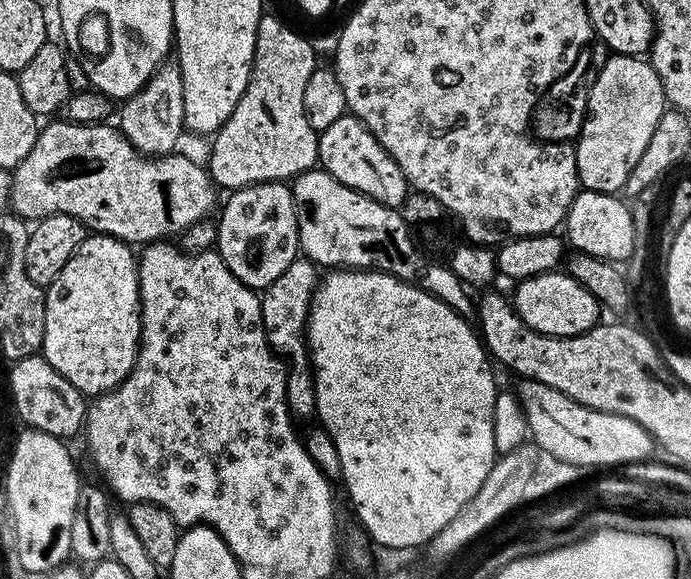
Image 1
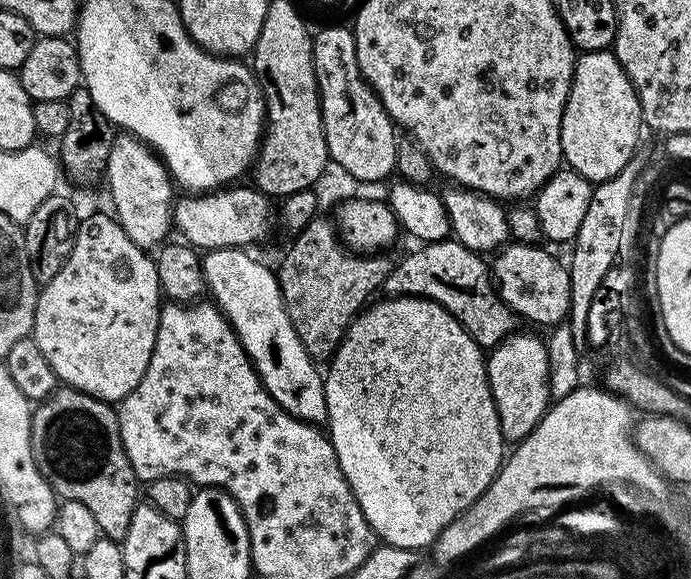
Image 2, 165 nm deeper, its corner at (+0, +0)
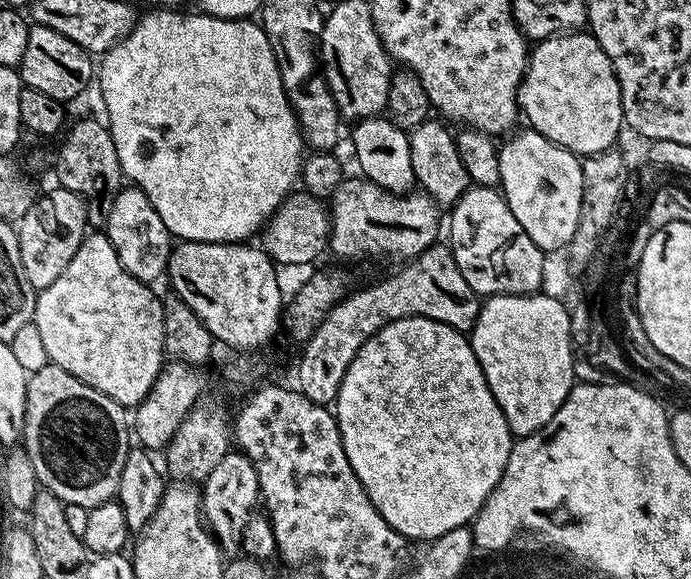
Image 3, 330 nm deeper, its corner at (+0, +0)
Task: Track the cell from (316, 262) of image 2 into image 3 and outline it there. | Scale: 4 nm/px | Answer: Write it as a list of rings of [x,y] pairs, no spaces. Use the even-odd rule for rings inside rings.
[[[363,176],[345,178],[341,184],[334,190],[330,199],[330,219],[332,222],[332,234],[328,238],[328,248],[340,260],[360,260],[363,256],[397,256],[400,262],[407,262],[413,256],[421,256],[427,248],[437,243],[442,236],[442,216],[440,220],[441,205],[437,204],[431,196],[427,196],[422,190],[413,190],[407,194],[399,192],[391,192],[390,190],[382,190],[382,186],[378,186],[374,182],[365,180]]]

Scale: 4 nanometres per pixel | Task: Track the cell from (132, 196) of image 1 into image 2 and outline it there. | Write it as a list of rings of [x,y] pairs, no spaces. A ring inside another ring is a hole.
[[[232,186],[229,187],[227,190],[213,190],[211,192],[205,192],[203,194],[184,194],[184,197],[177,199],[175,201],[174,207],[172,209],[172,218],[174,221],[174,228],[175,231],[180,231],[185,241],[191,247],[197,250],[211,250],[214,248],[243,248],[247,249],[249,246],[248,244],[256,244],[259,240],[264,240],[267,238],[268,235],[272,232],[272,204],[273,201],[269,199],[269,197],[265,196],[263,192],[260,191],[259,188],[255,186],[249,186],[249,188],[236,188],[240,186]]]

